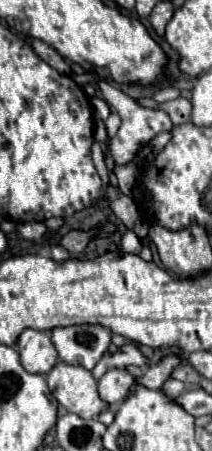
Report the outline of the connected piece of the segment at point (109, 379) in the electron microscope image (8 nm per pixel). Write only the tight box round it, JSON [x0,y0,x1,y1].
[99,369,135,405]

